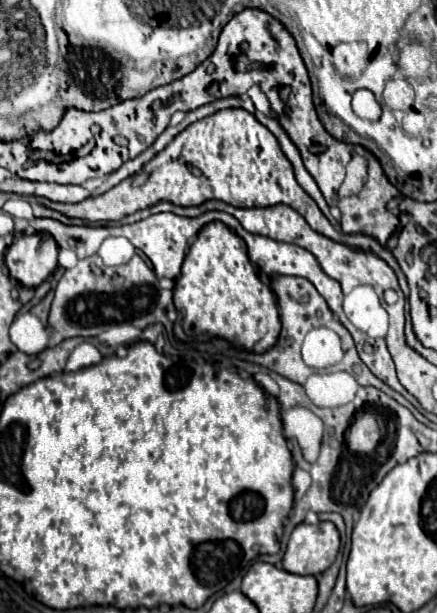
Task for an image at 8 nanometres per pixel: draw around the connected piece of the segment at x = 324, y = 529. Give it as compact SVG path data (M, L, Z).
M300 523L294 527L290 535L282 565L286 571L292 571L294 575L320 575L334 563L338 549L340 535L334 523Z

